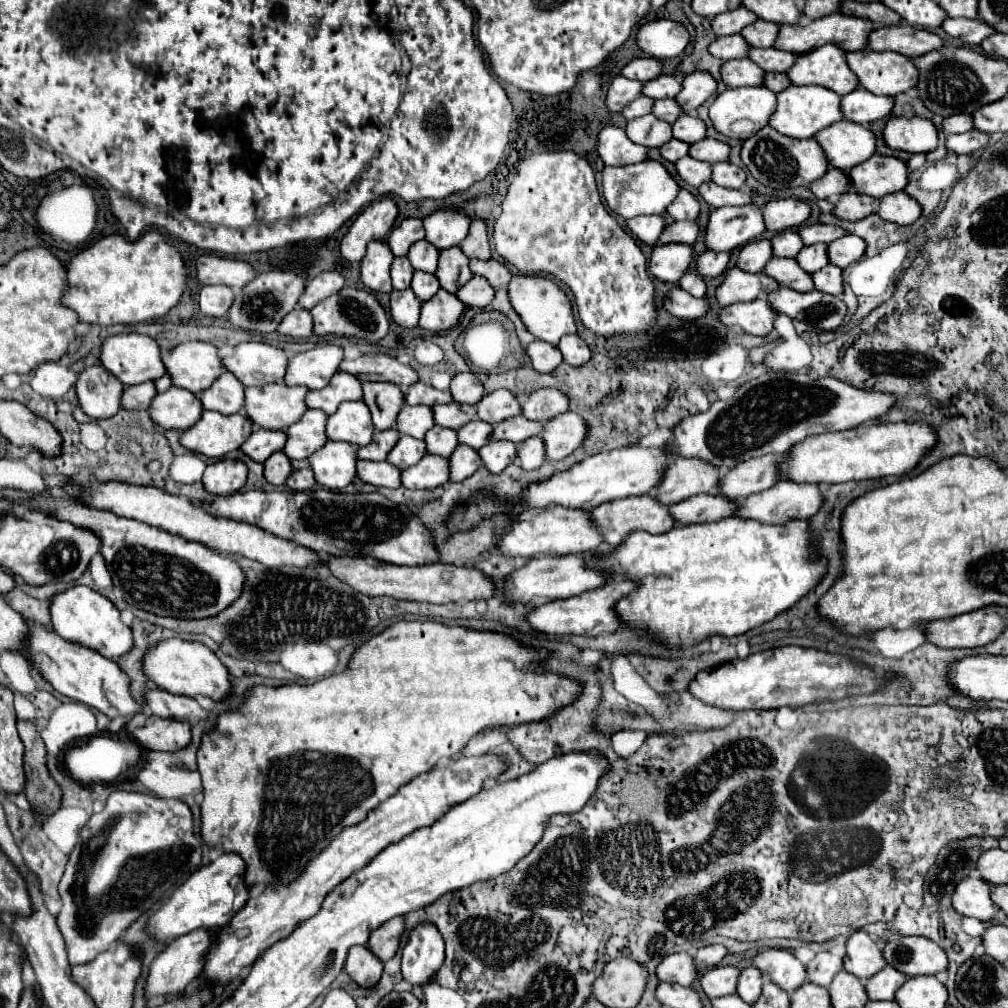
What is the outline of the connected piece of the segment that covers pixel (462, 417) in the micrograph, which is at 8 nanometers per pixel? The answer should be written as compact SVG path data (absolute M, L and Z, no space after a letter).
M461 403L435 405L433 413L435 413L435 423L441 427L449 427L449 429L459 429L475 417L475 409L469 405L461 405Z

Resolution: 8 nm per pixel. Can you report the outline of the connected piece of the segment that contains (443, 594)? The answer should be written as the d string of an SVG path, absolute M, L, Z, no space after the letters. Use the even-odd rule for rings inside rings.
M329 557L327 569L339 581L347 583L355 591L367 597L393 597L393 599L407 599L407 601L425 601L425 603L465 603L473 599L489 599L493 595L493 581L483 577L477 569L455 567L455 565L393 565L385 561L377 561L371 557Z

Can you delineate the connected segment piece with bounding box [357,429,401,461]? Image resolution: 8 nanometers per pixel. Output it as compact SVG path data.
M395 429L375 431L373 441L369 445L357 449L357 457L359 459L367 459L367 461L385 461L387 459L387 453L391 451L391 447L397 443L399 437L401 435Z

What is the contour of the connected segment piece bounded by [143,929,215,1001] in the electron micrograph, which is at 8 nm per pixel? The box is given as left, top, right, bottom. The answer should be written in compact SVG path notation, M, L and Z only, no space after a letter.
M191 931L191 935L183 935L181 939L175 939L171 945L167 945L157 957L155 961L151 963L149 967L149 973L145 977L145 985L143 985L143 991L145 991L145 999L153 999L153 997L167 997L167 995L179 995L183 993L199 975L199 969L201 969L201 957L205 955L207 947L209 947L209 941L215 933L209 933L209 931Z

